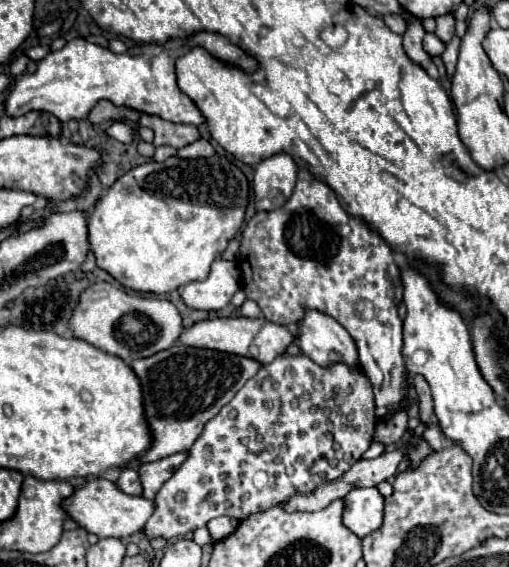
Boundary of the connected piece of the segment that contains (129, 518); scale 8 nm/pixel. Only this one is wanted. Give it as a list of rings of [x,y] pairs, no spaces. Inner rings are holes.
[[[82,479],[80,483],[74,485],[76,491],[64,499],[64,511],[68,511],[68,517],[76,521],[82,529],[88,533],[102,537],[130,537],[146,525],[150,515],[154,513],[154,503],[144,499],[144,497],[130,497],[122,493],[112,481],[108,479]]]

